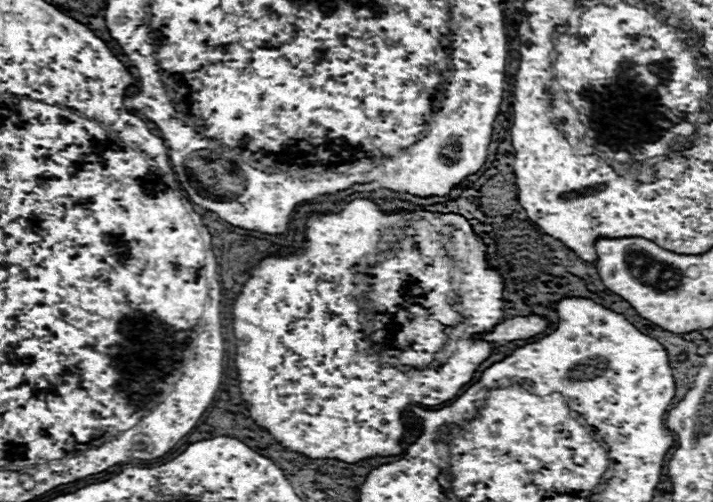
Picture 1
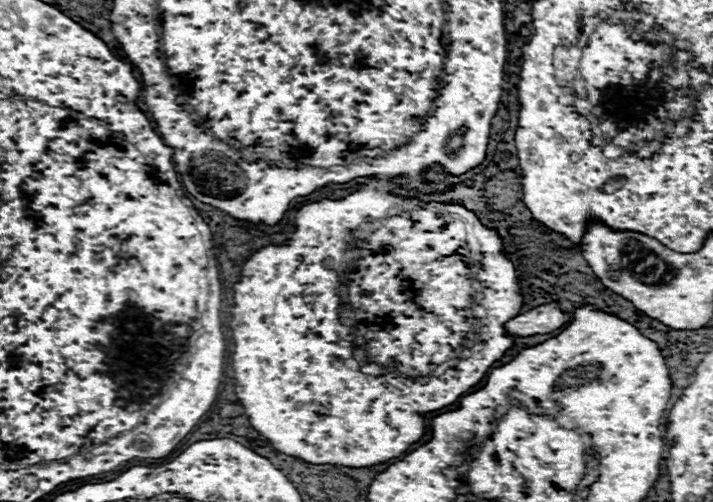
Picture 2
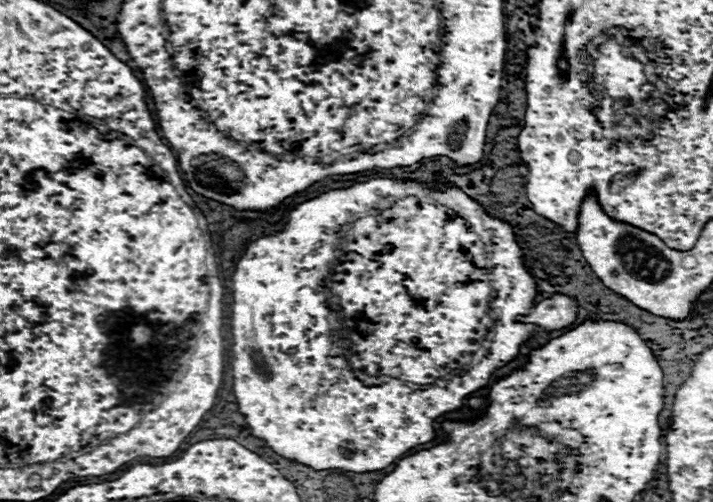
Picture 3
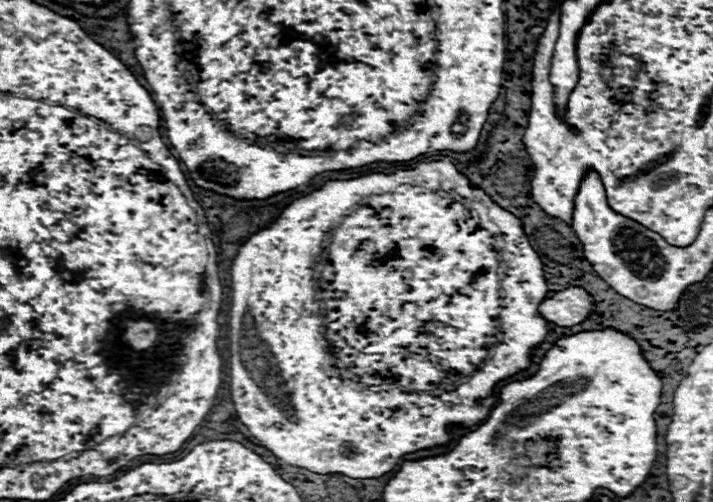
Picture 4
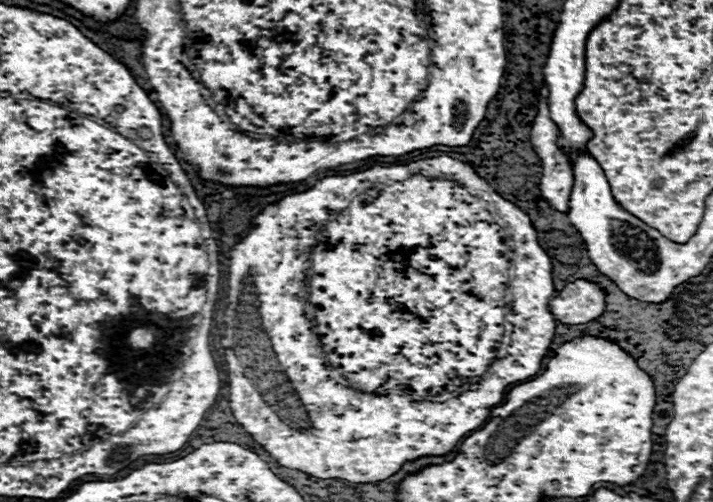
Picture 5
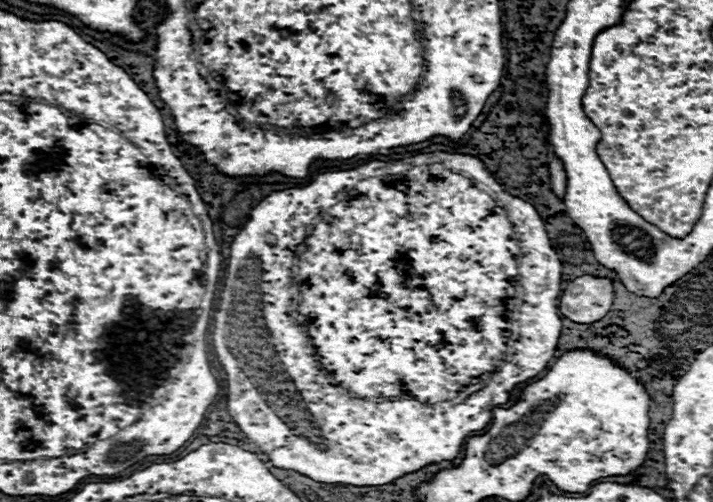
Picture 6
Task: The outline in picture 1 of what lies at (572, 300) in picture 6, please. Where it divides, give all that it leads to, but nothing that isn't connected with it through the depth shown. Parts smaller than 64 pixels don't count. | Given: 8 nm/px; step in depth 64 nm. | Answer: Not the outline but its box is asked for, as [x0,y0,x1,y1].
[476,316,552,342]

